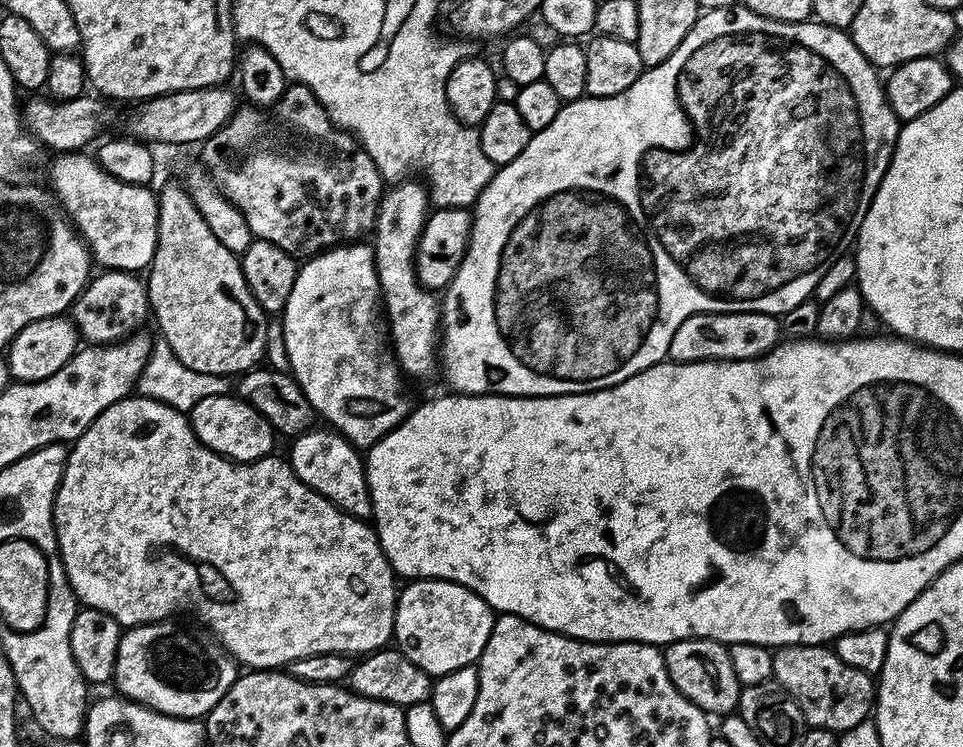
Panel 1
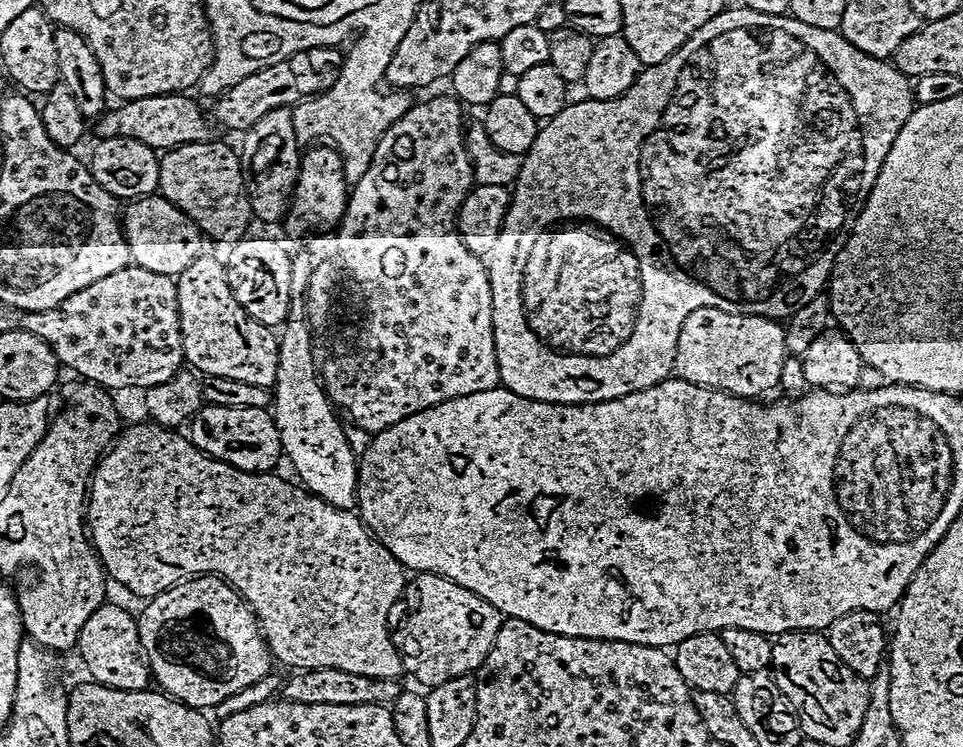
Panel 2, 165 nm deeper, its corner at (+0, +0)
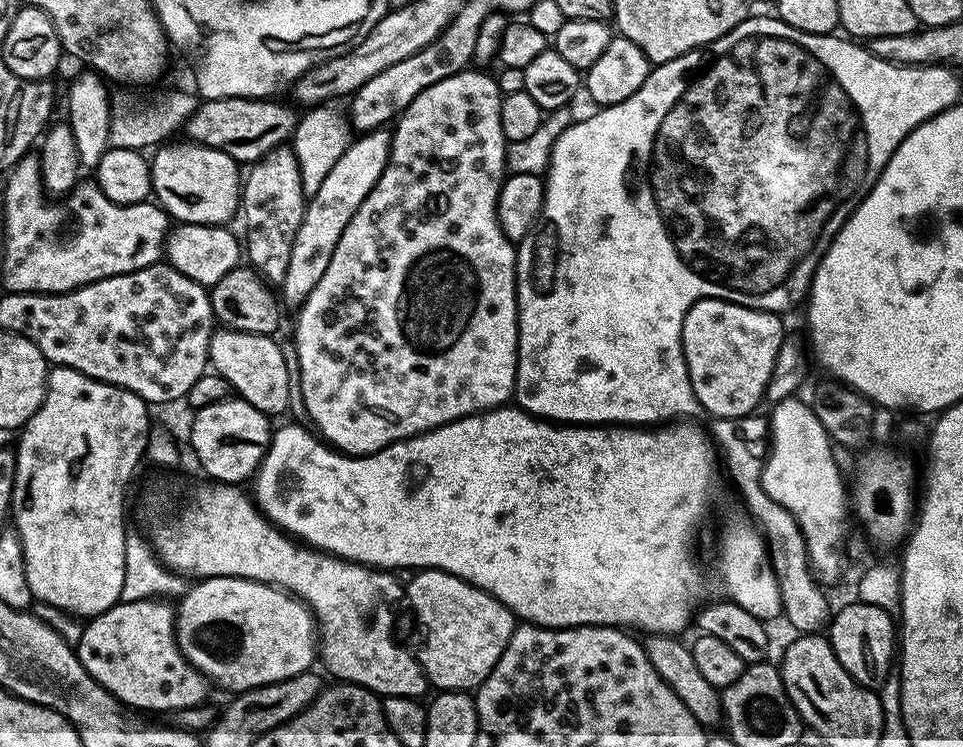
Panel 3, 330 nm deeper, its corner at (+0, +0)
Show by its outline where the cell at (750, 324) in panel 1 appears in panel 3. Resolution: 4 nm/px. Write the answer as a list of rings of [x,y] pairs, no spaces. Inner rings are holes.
[[[699,300],[686,314],[682,326],[684,357],[690,374],[696,403],[709,412],[709,417],[722,419],[750,416],[760,407],[765,399],[767,383],[782,346],[786,329],[779,315],[775,312],[760,312],[756,308],[747,308],[741,304],[732,304],[729,300]]]

